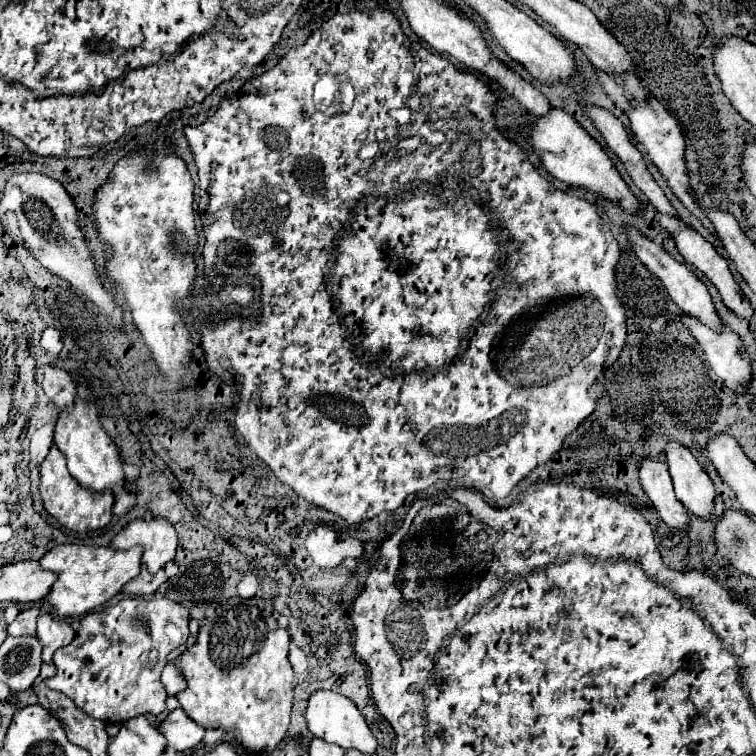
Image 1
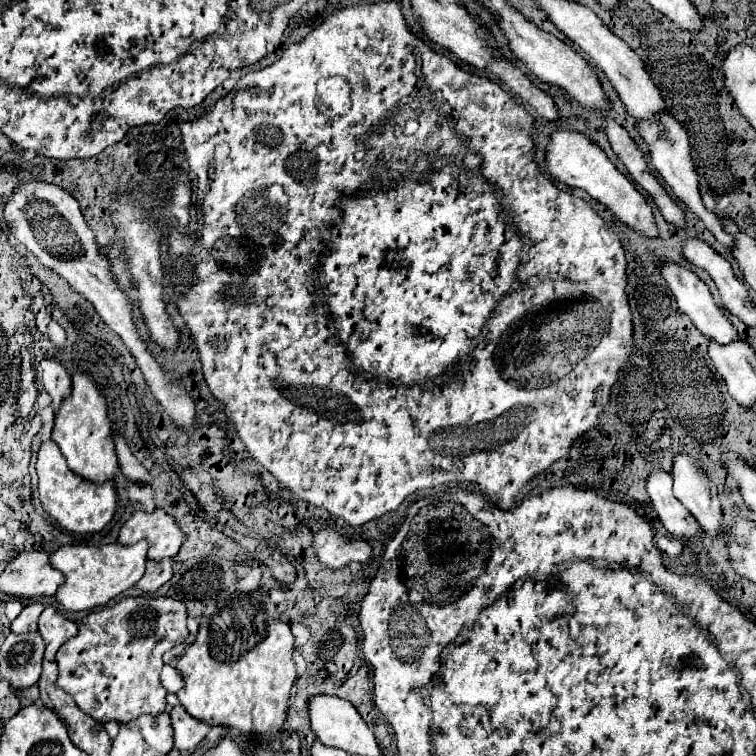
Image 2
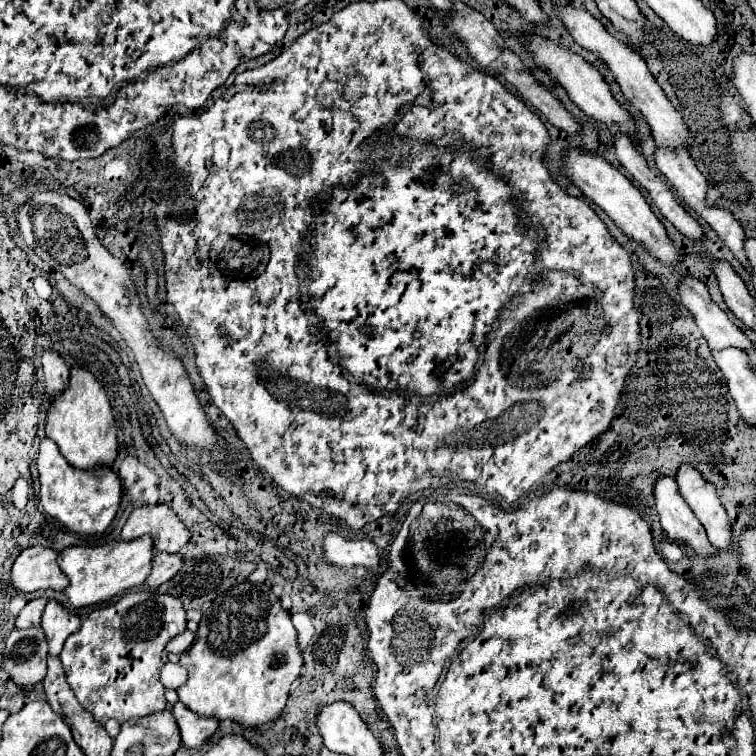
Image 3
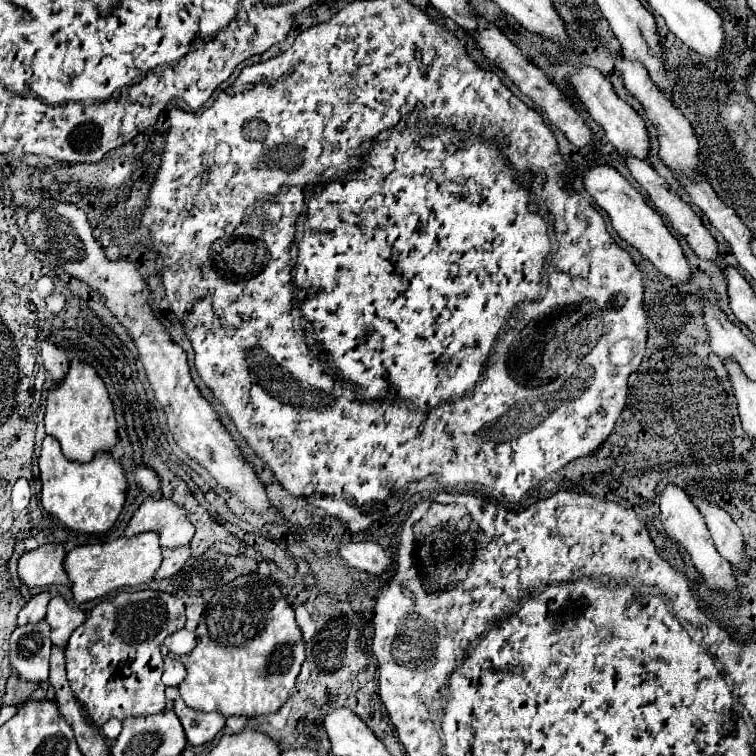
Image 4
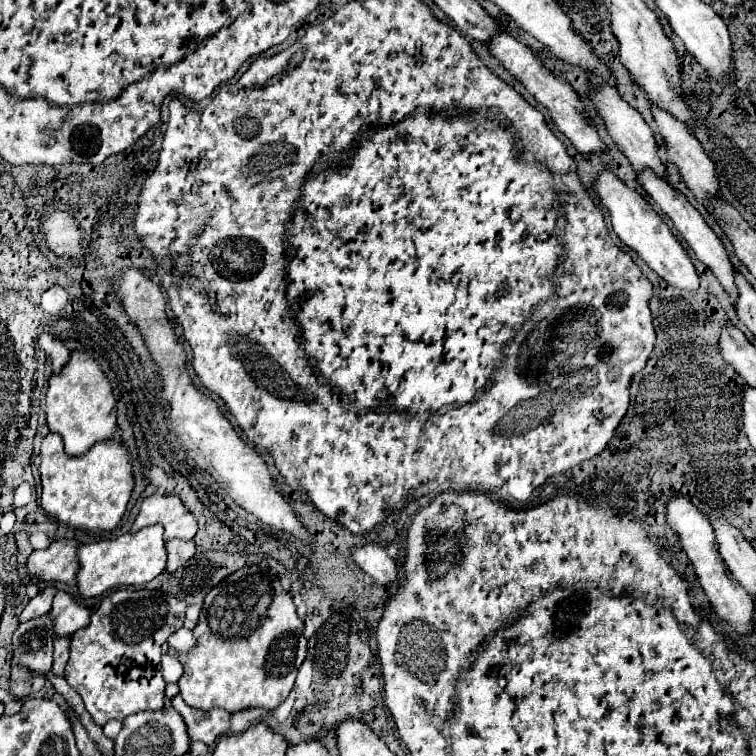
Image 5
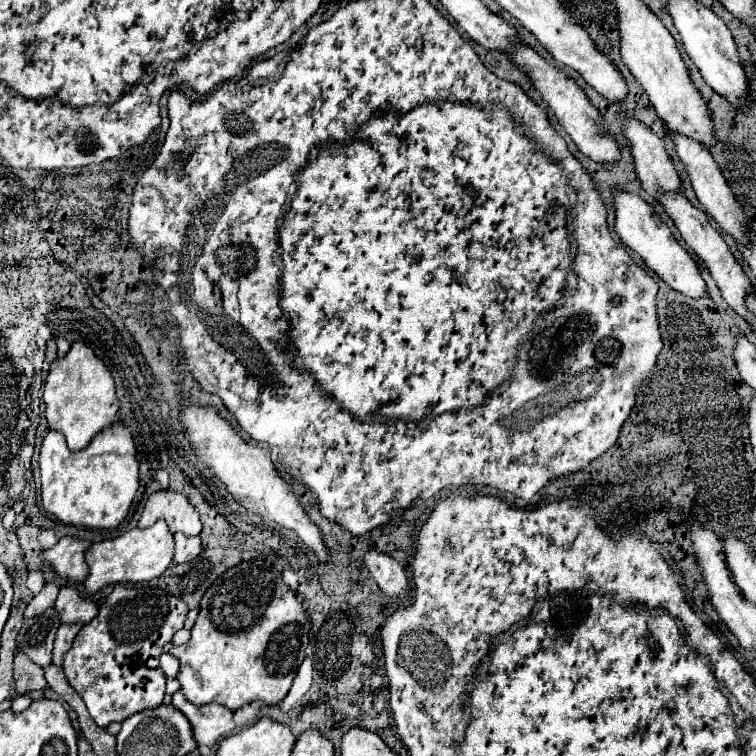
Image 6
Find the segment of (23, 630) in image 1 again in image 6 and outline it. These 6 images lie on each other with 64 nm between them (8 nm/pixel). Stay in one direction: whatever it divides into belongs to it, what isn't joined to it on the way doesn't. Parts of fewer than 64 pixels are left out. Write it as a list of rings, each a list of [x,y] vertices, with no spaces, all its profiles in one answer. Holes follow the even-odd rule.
[[[50,582],[42,588],[42,592],[38,596],[32,598],[32,602],[26,606],[26,612],[24,612],[24,618],[32,618],[32,616],[38,616],[42,614],[44,610],[52,608],[54,606],[54,600],[58,596],[58,584],[56,582]]]

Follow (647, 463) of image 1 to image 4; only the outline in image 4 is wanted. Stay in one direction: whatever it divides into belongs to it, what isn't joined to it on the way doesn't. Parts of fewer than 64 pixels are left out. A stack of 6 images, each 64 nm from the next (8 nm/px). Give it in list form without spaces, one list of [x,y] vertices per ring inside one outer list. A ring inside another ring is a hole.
[[[668,484],[664,488],[664,492],[660,494],[660,522],[666,530],[666,534],[676,540],[678,544],[684,546],[684,550],[690,554],[694,566],[702,572],[702,576],[706,578],[706,584],[708,588],[714,588],[714,590],[722,590],[730,596],[734,596],[736,592],[736,582],[734,582],[734,576],[732,576],[732,566],[716,552],[714,544],[712,544],[712,538],[708,536],[708,528],[704,524],[704,518],[700,516],[700,512],[696,512],[696,508],[692,508],[692,502],[688,500],[686,492],[680,488],[680,486],[674,486],[674,484]]]

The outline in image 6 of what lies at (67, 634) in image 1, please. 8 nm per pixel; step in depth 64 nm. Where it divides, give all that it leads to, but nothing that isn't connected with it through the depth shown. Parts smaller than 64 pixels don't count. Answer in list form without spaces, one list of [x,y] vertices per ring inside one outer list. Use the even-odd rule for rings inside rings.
[[[62,586],[54,604],[60,624],[82,624],[86,626],[98,612],[98,606],[92,600],[86,600],[78,594],[76,588]]]

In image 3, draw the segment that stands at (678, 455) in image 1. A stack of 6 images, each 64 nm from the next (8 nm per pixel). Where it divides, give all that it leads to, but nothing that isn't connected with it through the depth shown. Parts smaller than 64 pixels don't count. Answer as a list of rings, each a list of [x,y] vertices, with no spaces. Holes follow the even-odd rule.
[[[682,464],[674,476],[678,492],[684,502],[692,508],[700,524],[708,532],[708,540],[714,548],[724,550],[730,546],[730,520],[722,508],[714,484],[706,482],[704,476],[690,464]]]

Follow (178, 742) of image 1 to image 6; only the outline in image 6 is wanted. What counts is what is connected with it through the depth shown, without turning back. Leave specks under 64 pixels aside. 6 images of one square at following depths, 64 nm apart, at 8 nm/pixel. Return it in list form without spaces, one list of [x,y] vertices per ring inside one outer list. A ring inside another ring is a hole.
[[[176,692],[172,696],[172,706],[184,712],[188,722],[192,724],[194,740],[198,744],[214,746],[220,738],[228,736],[236,724],[232,720],[232,710],[220,706],[220,704],[206,704],[206,706],[194,706],[188,700],[184,700],[182,692]]]

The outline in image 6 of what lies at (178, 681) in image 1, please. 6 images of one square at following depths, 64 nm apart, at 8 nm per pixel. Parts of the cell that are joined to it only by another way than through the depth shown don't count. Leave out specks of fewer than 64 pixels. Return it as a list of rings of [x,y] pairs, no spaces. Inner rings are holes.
[[[166,652],[160,656],[160,666],[162,666],[166,678],[176,678],[178,672],[180,672],[180,662],[174,656],[166,654]]]

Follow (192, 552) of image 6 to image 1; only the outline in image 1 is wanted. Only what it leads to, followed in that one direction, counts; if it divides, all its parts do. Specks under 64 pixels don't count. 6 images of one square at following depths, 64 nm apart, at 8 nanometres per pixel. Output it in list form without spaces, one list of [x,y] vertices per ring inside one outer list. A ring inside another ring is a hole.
[[[144,568],[140,570],[140,574],[136,578],[132,578],[124,588],[122,592],[124,594],[130,594],[130,596],[148,596],[148,594],[154,594],[156,588],[166,582],[166,574],[164,570],[160,570],[158,574],[148,574]]]

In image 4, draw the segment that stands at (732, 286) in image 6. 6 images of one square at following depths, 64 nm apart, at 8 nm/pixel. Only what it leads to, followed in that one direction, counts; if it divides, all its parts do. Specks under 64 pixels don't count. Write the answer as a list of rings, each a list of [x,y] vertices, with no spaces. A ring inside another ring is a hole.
[[[622,156],[622,160],[626,162],[632,178],[650,194],[650,200],[654,202],[654,206],[666,214],[666,218],[670,220],[670,224],[686,238],[686,242],[690,244],[690,248],[700,256],[700,258],[708,258],[708,260],[716,260],[718,258],[718,248],[716,248],[716,240],[712,238],[712,234],[706,230],[706,226],[702,224],[700,216],[686,204],[680,200],[680,196],[676,192],[670,190],[670,186],[666,184],[666,180],[662,176],[658,176],[652,166],[646,160],[640,160],[636,156]]]

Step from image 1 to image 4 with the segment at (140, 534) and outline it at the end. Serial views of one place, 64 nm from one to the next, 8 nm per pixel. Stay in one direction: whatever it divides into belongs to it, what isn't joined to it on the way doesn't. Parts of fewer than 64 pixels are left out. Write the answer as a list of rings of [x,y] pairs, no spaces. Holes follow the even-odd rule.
[[[144,500],[130,518],[124,536],[132,538],[140,532],[156,532],[162,548],[176,548],[190,544],[194,526],[186,518],[186,512],[172,500]]]

